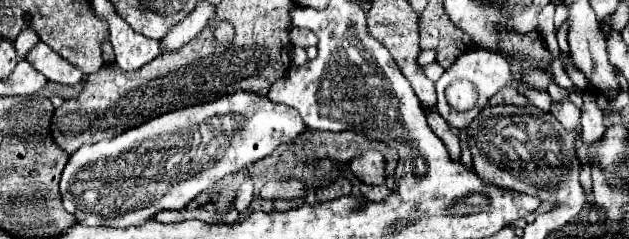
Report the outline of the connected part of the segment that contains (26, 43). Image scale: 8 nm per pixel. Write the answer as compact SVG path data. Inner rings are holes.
M22 29L20 33L18 33L18 37L16 37L16 51L22 55L22 57L26 57L26 51L32 47L32 43L38 43L38 35L34 35L34 31L26 31L26 29Z

